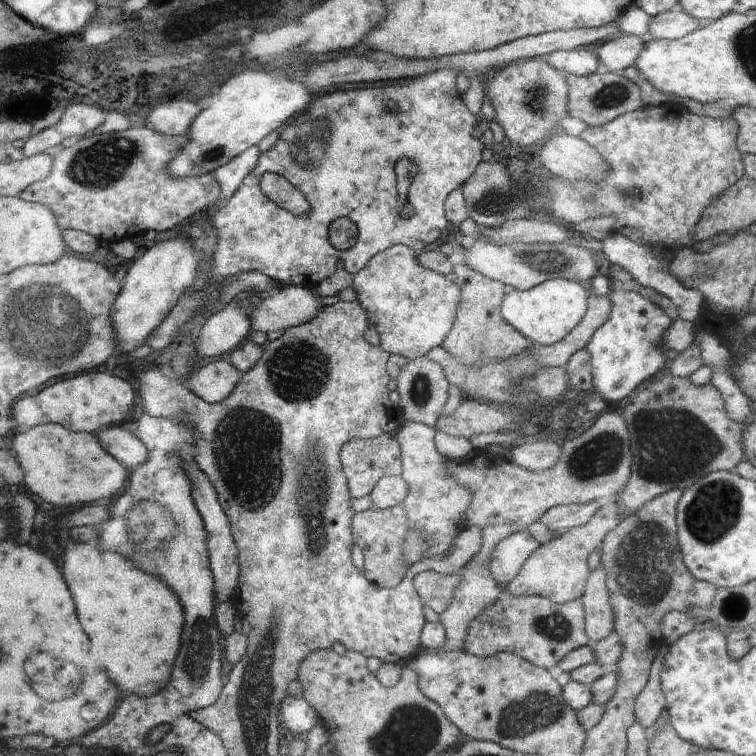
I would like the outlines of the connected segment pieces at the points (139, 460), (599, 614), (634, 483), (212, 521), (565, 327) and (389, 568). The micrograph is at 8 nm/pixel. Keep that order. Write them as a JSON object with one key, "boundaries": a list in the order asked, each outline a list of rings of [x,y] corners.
{"boundaries":[[[[108,425],[96,432],[98,442],[110,456],[122,461],[126,468],[135,468],[136,465],[145,463],[148,460],[149,451],[138,440],[120,426]]],[[[600,565],[590,573],[590,584],[586,584],[586,596],[580,600],[586,600],[586,631],[590,632],[590,644],[597,643],[613,630],[613,608],[609,603],[609,592],[606,586],[606,571]]],[[[662,373],[658,380],[652,381],[650,385],[646,384],[646,388],[638,389],[622,407],[621,413],[628,422],[633,449],[631,478],[622,492],[613,498],[614,503],[621,506],[621,520],[665,492],[674,489],[684,491],[714,471],[733,471],[744,458],[743,432],[750,420],[737,421],[730,418],[724,397],[712,383],[696,386],[689,377]]],[[[194,463],[189,464],[188,474],[190,476],[189,479],[192,481],[193,499],[196,501],[197,509],[205,519],[205,529],[208,534],[207,544],[214,580],[216,581],[217,597],[220,602],[230,602],[239,573],[237,563],[238,549],[233,541],[231,524],[222,505],[219,503],[216,489],[208,480],[208,477]]],[[[564,278],[545,280],[527,291],[511,288],[503,301],[501,315],[534,344],[550,346],[560,343],[585,318],[589,302],[586,291],[579,282]]],[[[402,505],[384,510],[370,507],[368,510],[354,513],[354,540],[359,543],[364,554],[364,572],[380,588],[394,588],[405,577],[409,566],[403,557],[405,538],[409,530],[407,516]]]]}

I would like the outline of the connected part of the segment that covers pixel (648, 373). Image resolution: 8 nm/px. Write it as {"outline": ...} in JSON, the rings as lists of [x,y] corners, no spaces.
{"outline":[[[611,264],[607,272],[609,275],[606,276],[611,280],[611,291],[607,296],[609,296],[613,308],[610,311],[609,319],[593,335],[585,349],[593,357],[593,395],[601,397],[610,406],[614,402],[620,402],[622,398],[626,398],[634,388],[638,388],[646,380],[654,378],[664,368],[666,354],[664,354],[664,348],[662,348],[662,340],[664,340],[672,322],[658,304],[636,292],[634,288],[636,288],[638,282],[625,268]]]}

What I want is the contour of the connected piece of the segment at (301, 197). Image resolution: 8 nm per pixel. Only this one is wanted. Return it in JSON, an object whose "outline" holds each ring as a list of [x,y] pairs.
{"outline":[[[266,173],[261,179],[261,189],[280,208],[292,212],[295,216],[310,214],[311,206],[306,196],[301,189],[286,180],[286,177],[276,173]]]}

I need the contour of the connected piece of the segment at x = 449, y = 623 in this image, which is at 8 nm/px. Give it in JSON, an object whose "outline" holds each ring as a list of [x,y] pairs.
{"outline":[[[512,523],[511,525],[494,525],[486,527],[482,530],[482,547],[478,554],[472,556],[471,560],[465,565],[464,570],[460,572],[461,582],[458,588],[455,589],[454,600],[446,608],[446,612],[439,613],[439,621],[445,628],[446,640],[441,650],[436,649],[432,652],[450,652],[460,650],[467,637],[467,630],[471,620],[476,618],[477,615],[482,614],[486,608],[490,607],[494,601],[498,600],[501,588],[494,580],[492,573],[489,571],[488,565],[491,557],[491,550],[505,539],[507,536],[513,535],[518,531],[524,531],[522,528]]]}

